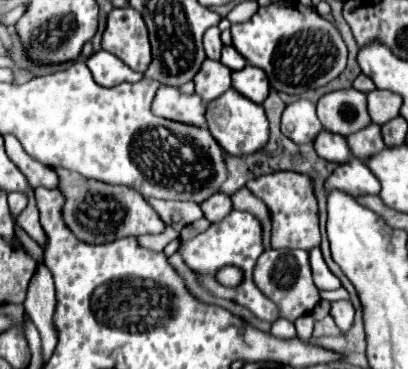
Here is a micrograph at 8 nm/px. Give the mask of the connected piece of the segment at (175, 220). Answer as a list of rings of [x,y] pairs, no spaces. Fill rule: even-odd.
[[[148,200],[148,204],[156,210],[160,220],[174,230],[182,230],[184,226],[192,224],[194,220],[202,218],[202,210],[198,204],[192,202],[174,202],[174,200]]]

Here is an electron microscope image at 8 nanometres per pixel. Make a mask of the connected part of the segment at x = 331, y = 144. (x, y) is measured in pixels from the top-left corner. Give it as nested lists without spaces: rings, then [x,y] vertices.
[[[322,130],[320,136],[316,136],[314,148],[316,148],[320,158],[330,160],[330,162],[344,164],[350,158],[350,150],[348,150],[346,138],[340,136],[340,134],[332,134],[328,130]]]

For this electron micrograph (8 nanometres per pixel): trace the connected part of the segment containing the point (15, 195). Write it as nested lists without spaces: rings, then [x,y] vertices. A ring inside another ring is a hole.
[[[12,192],[8,194],[8,206],[12,212],[12,218],[16,218],[28,204],[28,196],[24,196],[24,192]]]

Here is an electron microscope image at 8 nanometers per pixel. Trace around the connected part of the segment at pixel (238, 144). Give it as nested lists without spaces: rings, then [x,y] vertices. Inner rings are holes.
[[[234,88],[224,92],[224,96],[218,96],[216,100],[206,104],[206,126],[212,132],[214,140],[220,144],[220,148],[226,154],[232,156],[244,156],[260,150],[268,142],[268,118],[260,104],[254,104],[252,100],[238,94]]]

